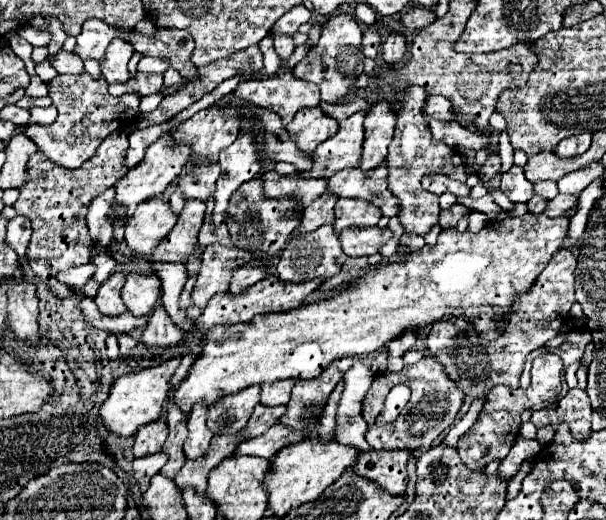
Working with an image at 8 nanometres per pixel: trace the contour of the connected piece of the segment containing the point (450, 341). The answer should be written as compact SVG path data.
M557 250L531 290L515 294L511 312L497 324L501 336L495 340L483 340L479 334L475 334L475 328L471 322L467 322L467 318L441 318L439 322L431 324L427 334L427 348L469 400L485 400L489 390L497 384L519 388L519 376L523 372L527 354L555 338L569 318L569 310L575 304L575 266L577 258L569 250Z

